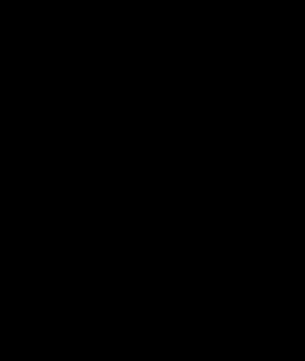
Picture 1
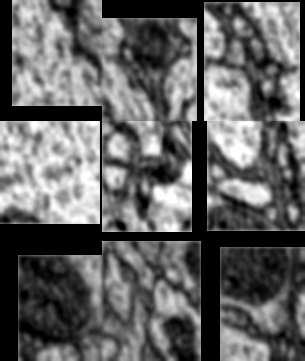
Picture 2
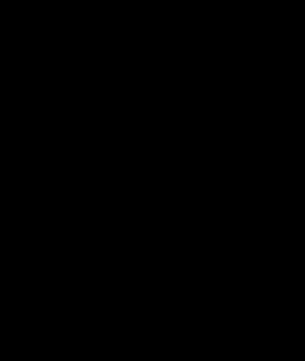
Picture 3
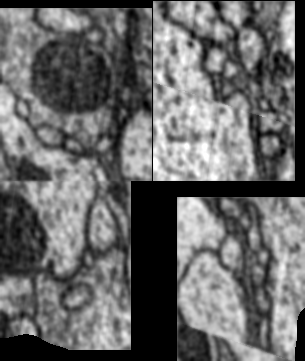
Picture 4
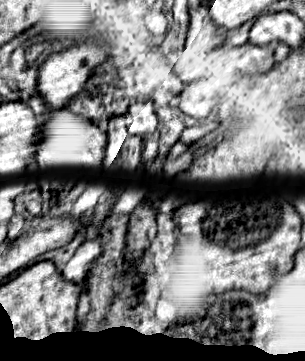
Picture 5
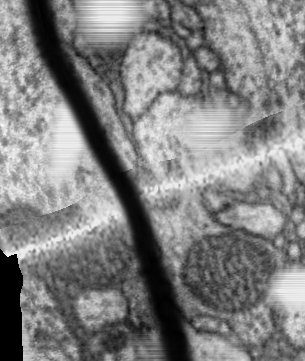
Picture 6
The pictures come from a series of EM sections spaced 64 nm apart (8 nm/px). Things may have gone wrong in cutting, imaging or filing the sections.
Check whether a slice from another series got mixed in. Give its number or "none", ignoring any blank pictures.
5

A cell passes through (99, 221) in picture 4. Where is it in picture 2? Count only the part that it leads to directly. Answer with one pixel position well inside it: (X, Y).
(119, 292)

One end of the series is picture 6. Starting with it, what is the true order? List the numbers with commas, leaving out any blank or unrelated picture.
6, 2, 4

